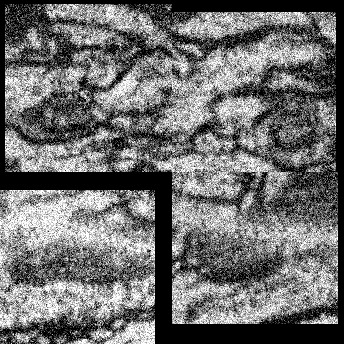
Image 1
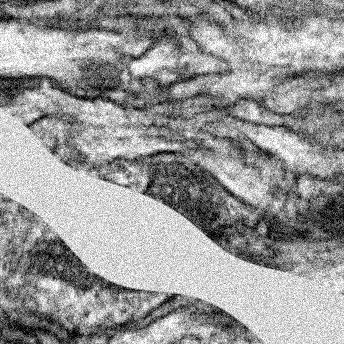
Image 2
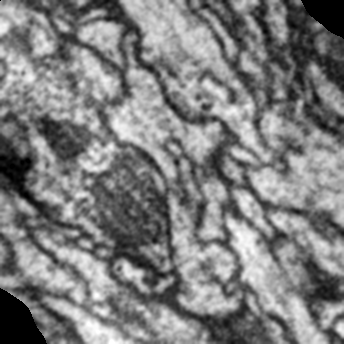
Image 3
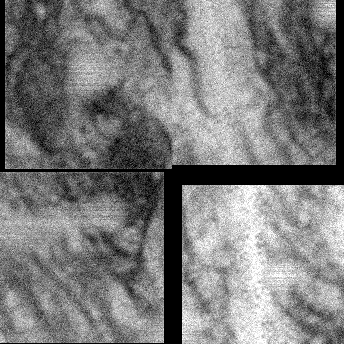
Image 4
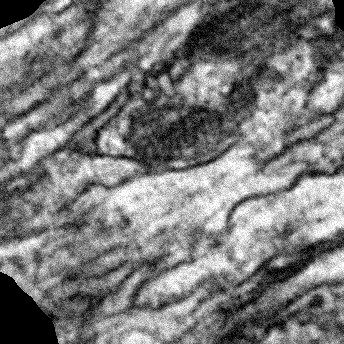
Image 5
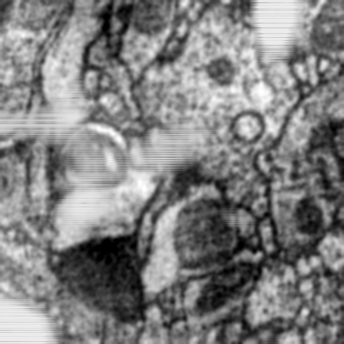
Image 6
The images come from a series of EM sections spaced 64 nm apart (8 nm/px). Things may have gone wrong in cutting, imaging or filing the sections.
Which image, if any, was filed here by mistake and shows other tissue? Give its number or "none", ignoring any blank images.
6

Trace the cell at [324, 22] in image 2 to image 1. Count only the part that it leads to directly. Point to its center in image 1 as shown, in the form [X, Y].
[226, 69]

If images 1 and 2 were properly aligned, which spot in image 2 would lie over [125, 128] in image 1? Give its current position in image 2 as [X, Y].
[152, 97]

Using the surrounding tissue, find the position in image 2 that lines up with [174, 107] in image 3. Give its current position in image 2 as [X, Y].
[135, 107]

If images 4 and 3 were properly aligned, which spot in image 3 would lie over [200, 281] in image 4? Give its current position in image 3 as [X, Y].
[215, 267]

